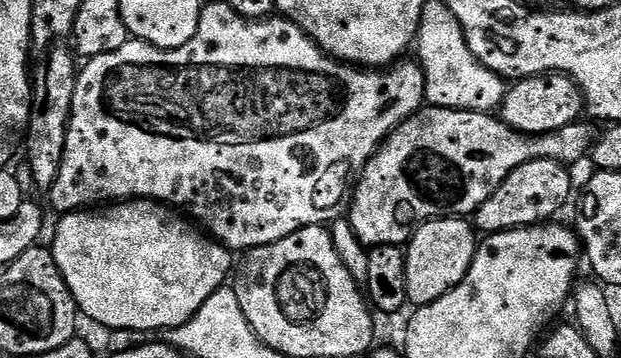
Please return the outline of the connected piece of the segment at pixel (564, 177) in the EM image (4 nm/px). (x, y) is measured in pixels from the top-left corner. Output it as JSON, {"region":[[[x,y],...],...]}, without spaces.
{"region":[[[532,160],[528,164],[520,164],[520,168],[516,168],[516,172],[512,172],[512,176],[508,176],[508,180],[504,180],[504,184],[500,184],[500,188],[496,188],[496,192],[492,192],[488,200],[484,200],[484,204],[480,204],[478,211],[472,215],[473,225],[483,235],[489,236],[505,230],[519,230],[525,226],[549,223],[553,214],[558,214],[565,208],[566,201],[574,190],[574,178],[570,173],[571,167],[556,160]]]}

